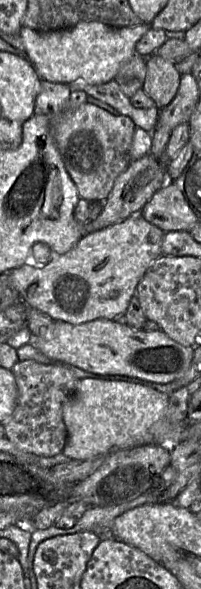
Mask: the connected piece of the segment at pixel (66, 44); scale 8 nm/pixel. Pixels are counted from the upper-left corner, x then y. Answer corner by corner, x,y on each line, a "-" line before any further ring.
83,21
68,29
48,32
23,26
19,35
27,59
41,79
66,85
97,85
115,78
122,65
136,54
136,43
151,27
151,24
147,23
130,27
112,27
98,21

